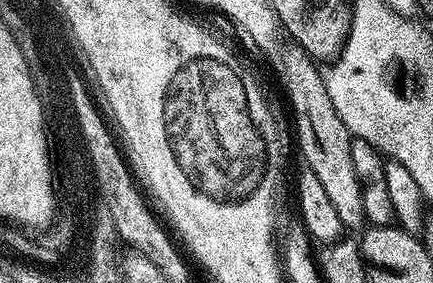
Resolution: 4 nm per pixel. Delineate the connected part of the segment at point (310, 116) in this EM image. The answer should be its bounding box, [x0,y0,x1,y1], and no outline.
[285,52,366,230]

